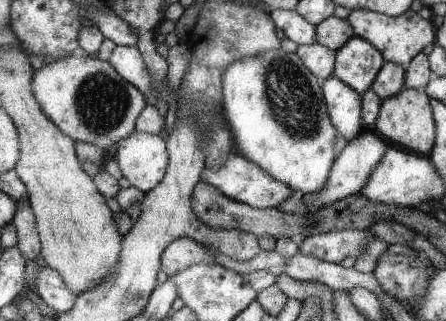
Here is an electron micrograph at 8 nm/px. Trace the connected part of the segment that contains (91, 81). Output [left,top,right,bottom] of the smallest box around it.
[33,54,147,150]

